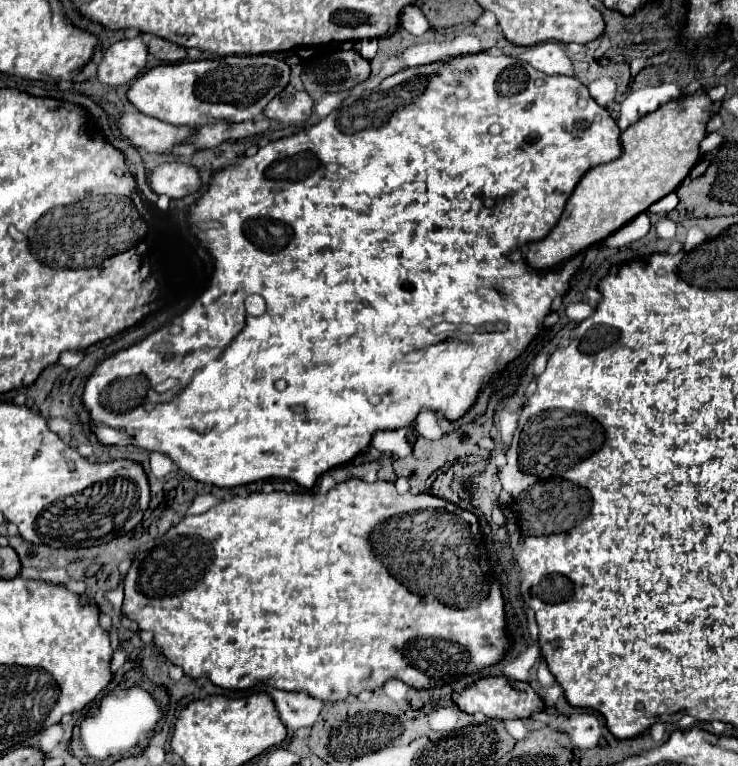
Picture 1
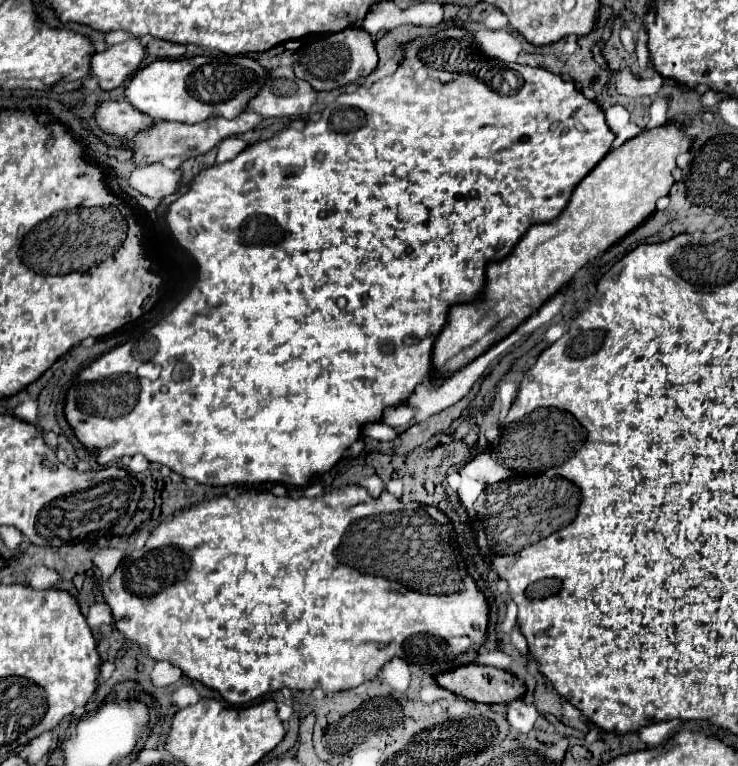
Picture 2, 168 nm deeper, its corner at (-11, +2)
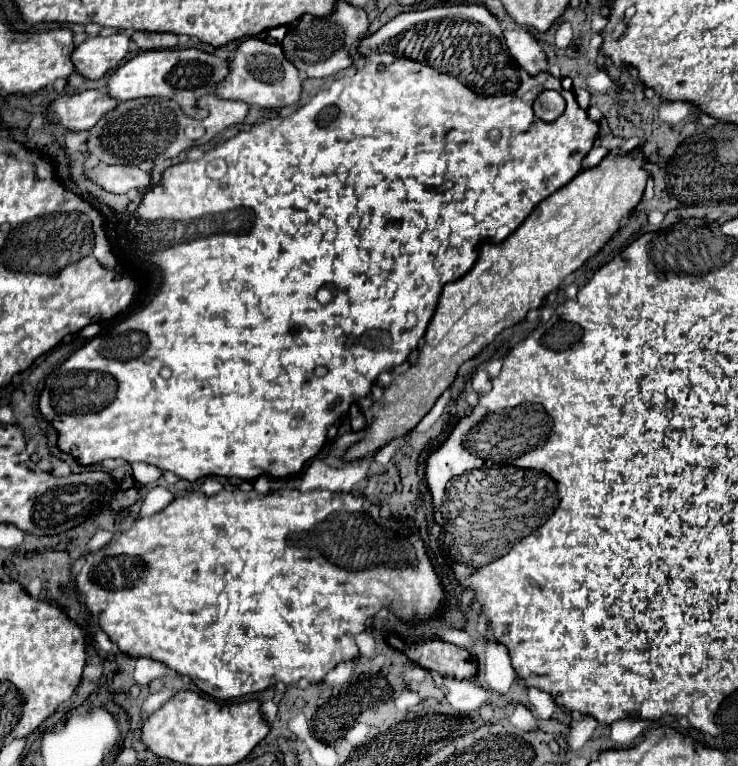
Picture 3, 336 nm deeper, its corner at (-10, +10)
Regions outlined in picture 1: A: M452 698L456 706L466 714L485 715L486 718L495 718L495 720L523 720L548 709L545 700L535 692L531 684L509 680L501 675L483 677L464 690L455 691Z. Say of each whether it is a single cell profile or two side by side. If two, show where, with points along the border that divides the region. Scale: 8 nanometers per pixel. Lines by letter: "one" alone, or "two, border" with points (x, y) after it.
A: one

